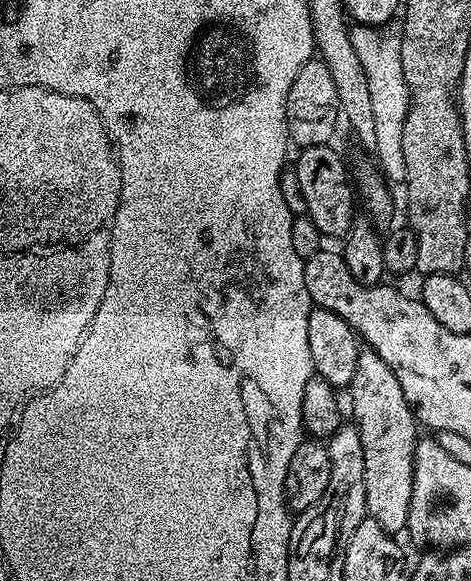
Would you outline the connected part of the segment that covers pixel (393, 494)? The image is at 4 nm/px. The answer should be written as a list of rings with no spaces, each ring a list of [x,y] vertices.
[[[362,349],[355,376],[347,388],[353,401],[352,421],[363,444],[365,508],[387,533],[397,536],[409,525],[413,492],[413,453],[419,441],[419,423],[403,396],[395,372],[371,349]]]

